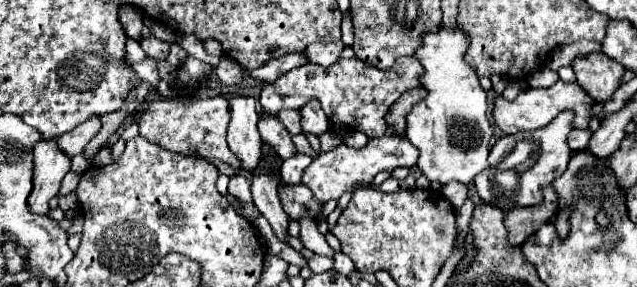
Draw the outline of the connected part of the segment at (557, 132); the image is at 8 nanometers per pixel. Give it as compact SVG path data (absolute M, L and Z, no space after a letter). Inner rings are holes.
M563 111L559 113L549 125L541 127L541 129L535 129L535 131L521 131L517 135L505 135L501 139L497 139L497 143L491 147L489 151L489 163L491 163L491 169L497 169L497 171L503 171L503 175L511 175L513 173L513 179L517 179L517 185L503 185L501 181L501 173L497 173L497 183L493 181L493 173L481 173L477 175L475 179L475 187L477 187L477 193L483 201L491 203L491 205L497 205L501 209L509 209L509 207L527 207L527 205L537 205L543 201L543 187L549 185L555 177L559 177L565 169L567 169L567 161L571 157L571 149L567 145L567 137L569 133L573 131L573 113L571 111ZM521 141L531 141L531 147L529 147L529 155L523 159L523 163L519 165L513 165L509 167L507 159L509 155L519 147Z

